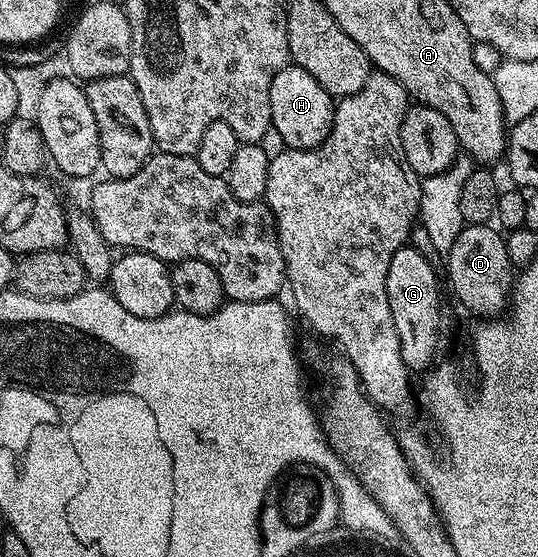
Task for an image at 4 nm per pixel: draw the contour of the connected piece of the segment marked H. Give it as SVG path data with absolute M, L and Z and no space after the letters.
M294 65L282 67L273 77L273 85L269 89L269 109L271 110L271 126L276 127L284 138L286 146L296 151L308 151L311 147L319 147L329 137L331 126L335 123L336 100L305 73L305 69Z

